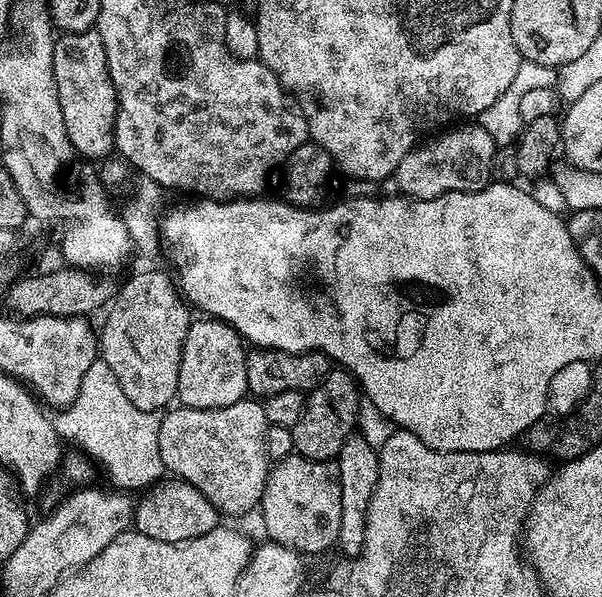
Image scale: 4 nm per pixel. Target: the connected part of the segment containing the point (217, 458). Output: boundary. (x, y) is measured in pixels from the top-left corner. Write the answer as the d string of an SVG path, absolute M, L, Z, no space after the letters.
M242 402L223 406L220 410L180 410L170 407L159 426L159 456L166 473L188 482L222 513L241 516L261 503L261 489L267 482L271 461L265 454L265 429L263 408L260 403Z

